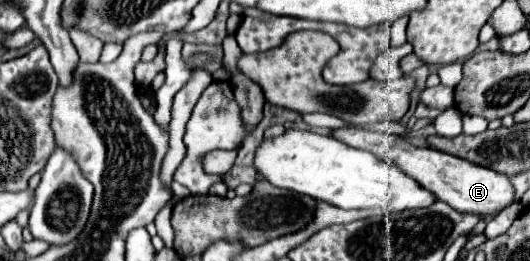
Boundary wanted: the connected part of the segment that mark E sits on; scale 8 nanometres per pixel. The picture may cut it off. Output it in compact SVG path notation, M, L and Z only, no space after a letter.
M340 127L340 129L334 129L332 137L350 147L370 151L384 161L394 161L394 165L398 165L398 169L402 169L408 177L414 177L414 181L418 181L418 185L422 185L436 199L448 203L450 207L454 207L460 213L488 215L488 213L500 211L512 203L514 189L506 175L486 169L482 165L474 165L466 159L458 159L454 155L448 155L448 153L442 153L442 151L436 151L430 147L414 147L400 135L368 131L362 127Z

